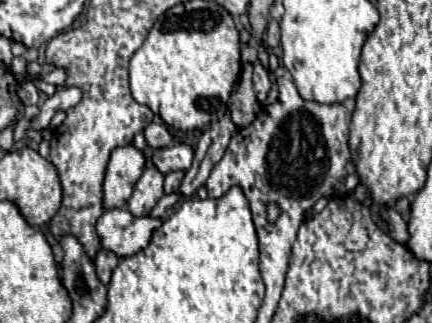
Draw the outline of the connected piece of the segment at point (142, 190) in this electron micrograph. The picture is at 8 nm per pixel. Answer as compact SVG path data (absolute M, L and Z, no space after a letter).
M148 166L134 186L134 194L128 200L128 210L134 216L150 214L150 210L156 206L156 202L164 196L162 182L164 182L164 174L158 168Z

